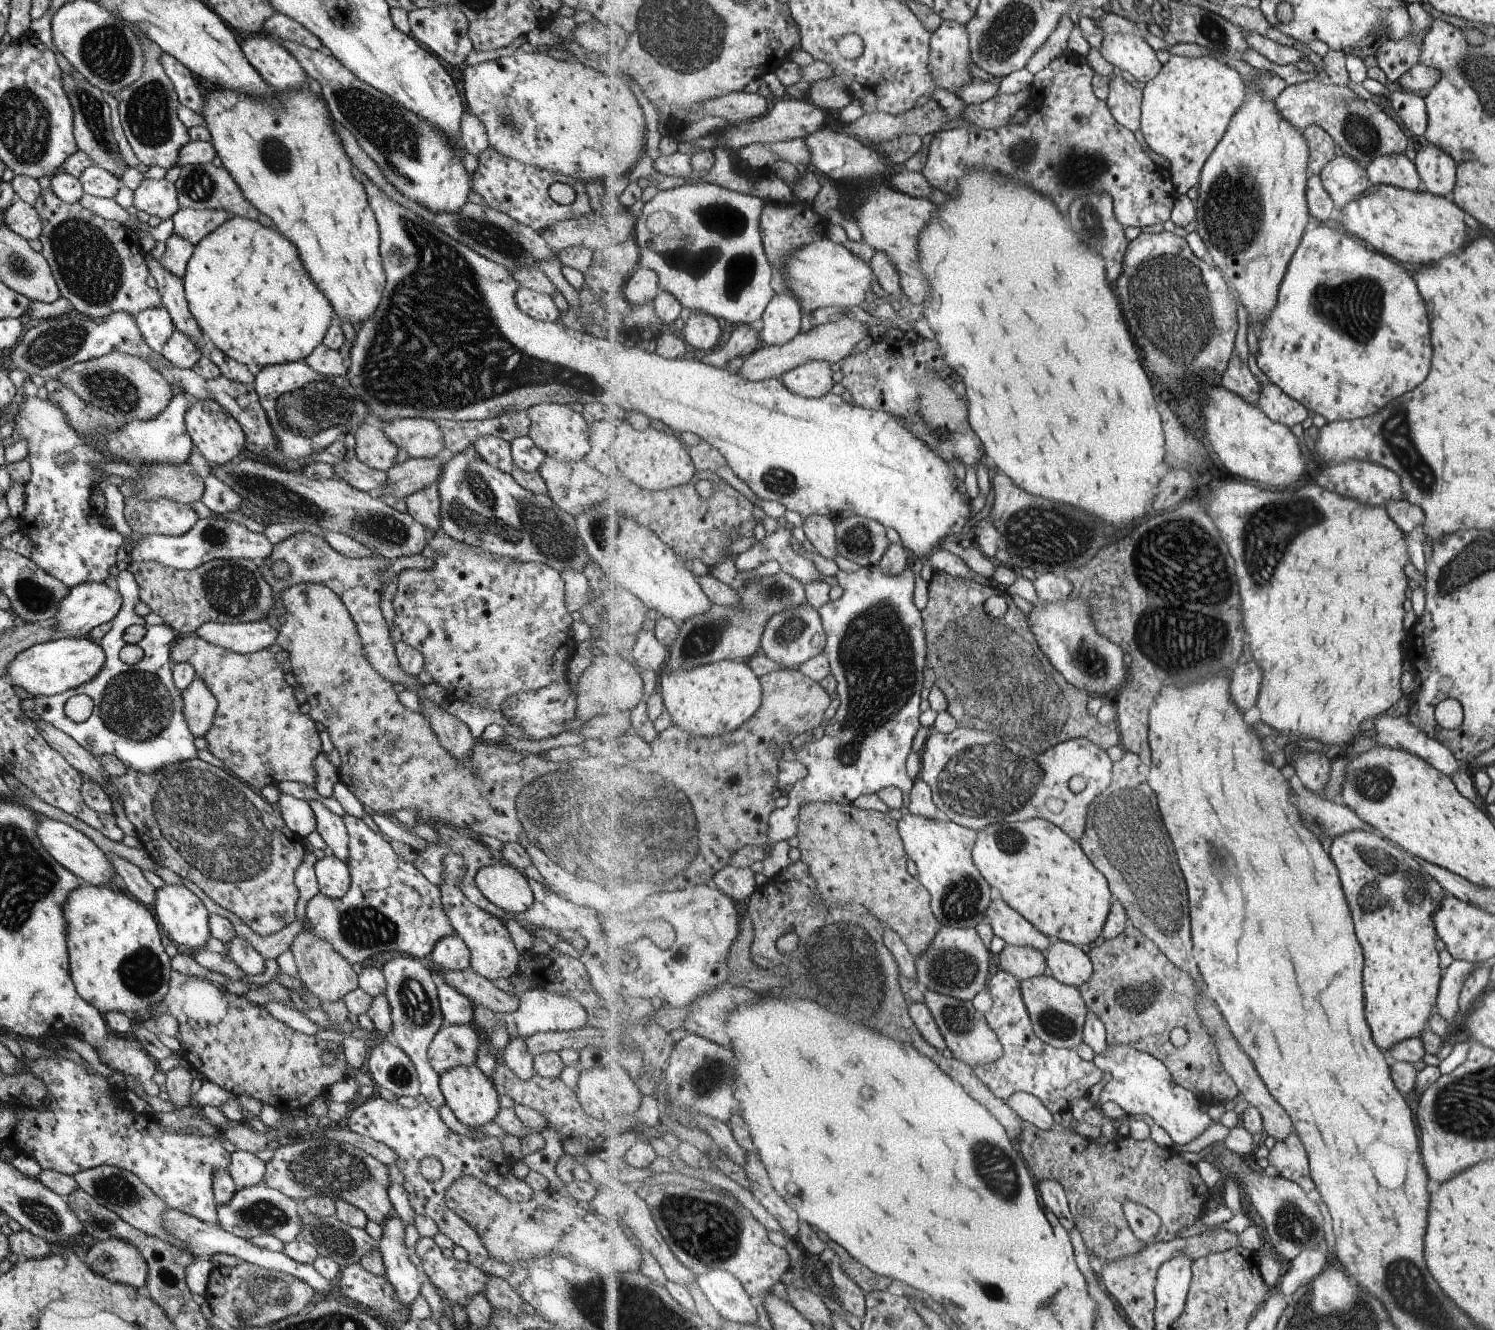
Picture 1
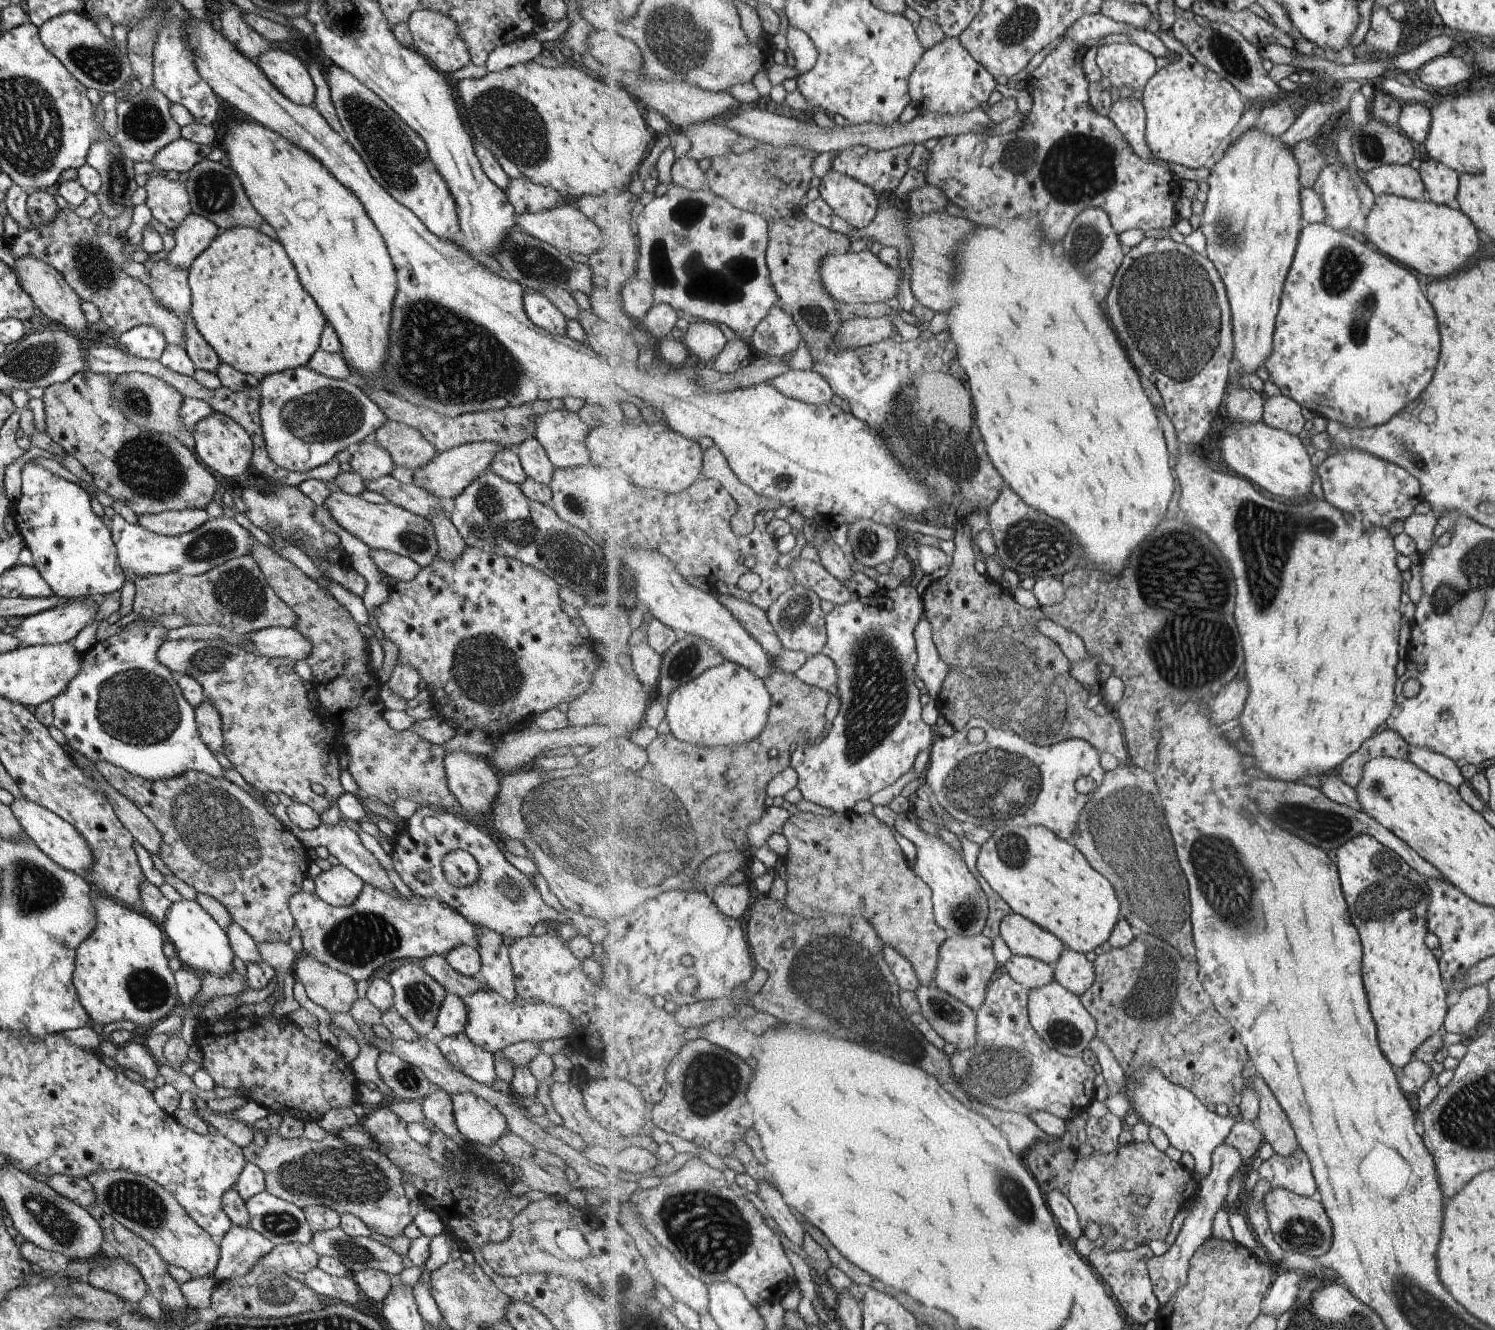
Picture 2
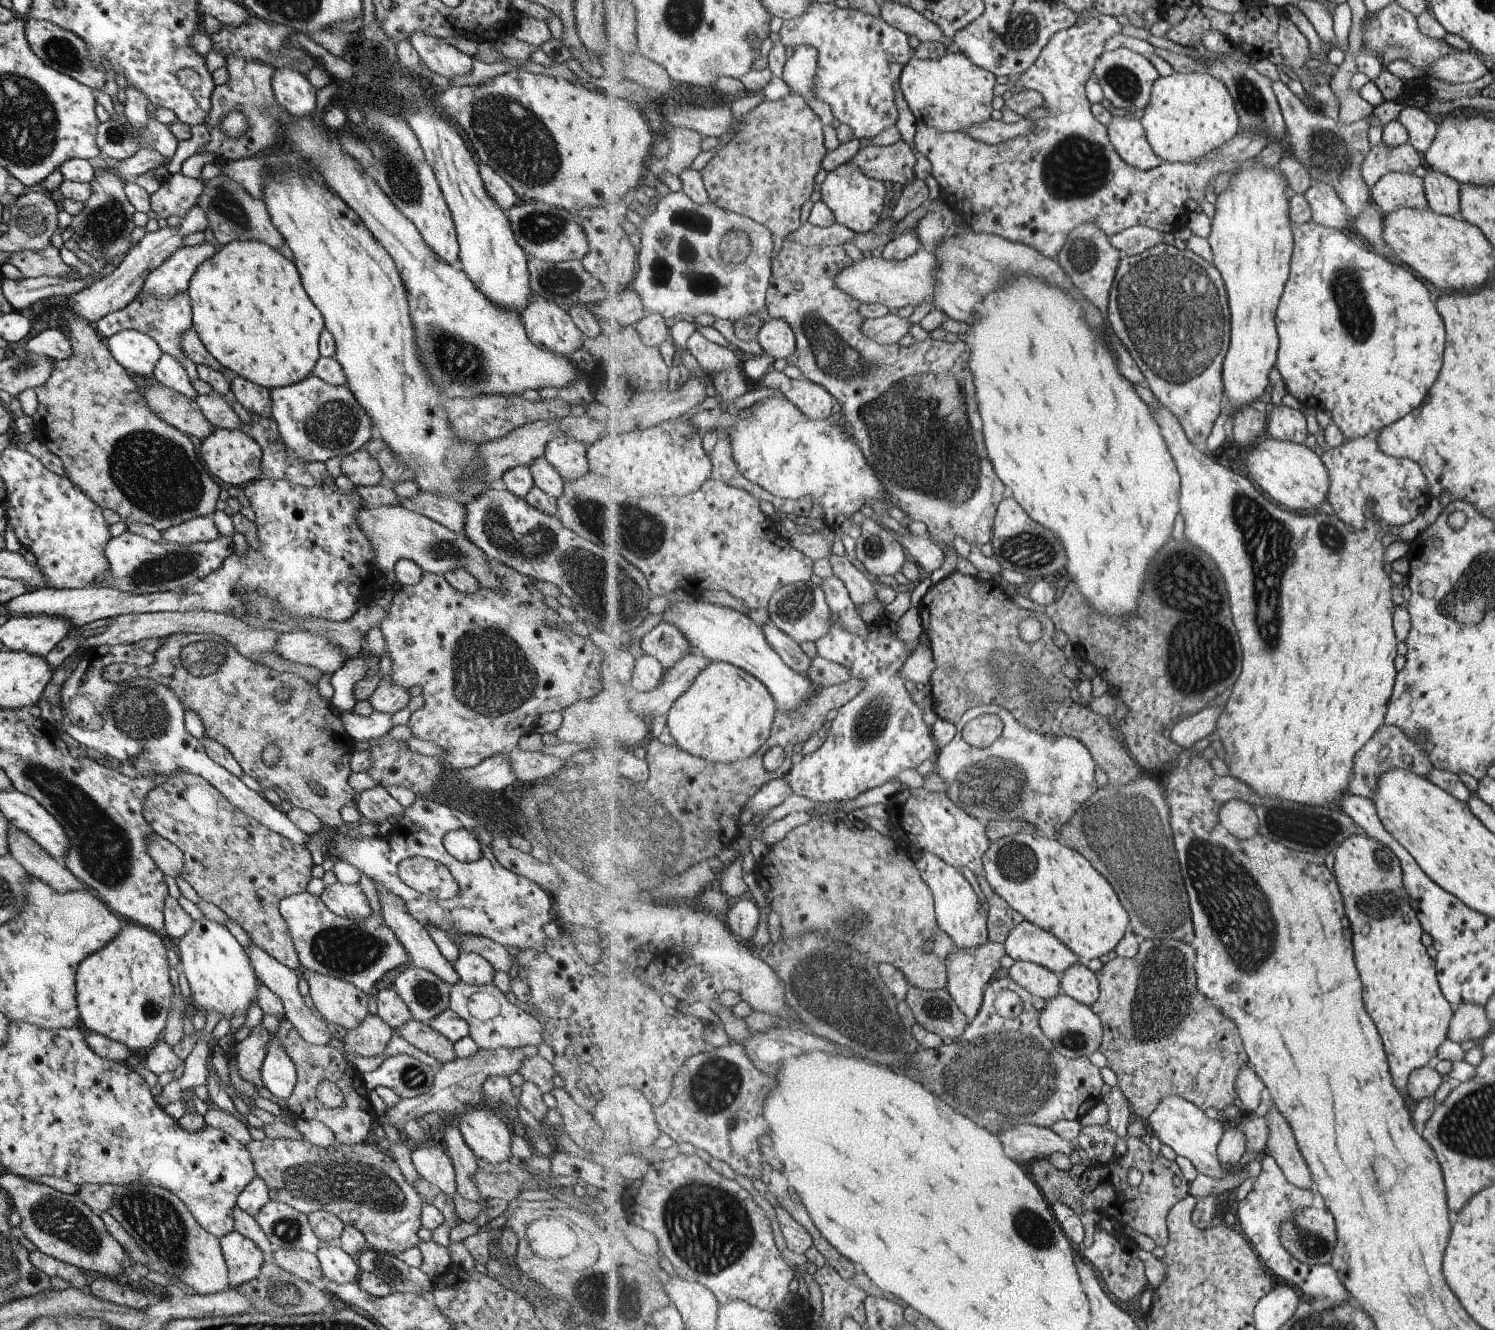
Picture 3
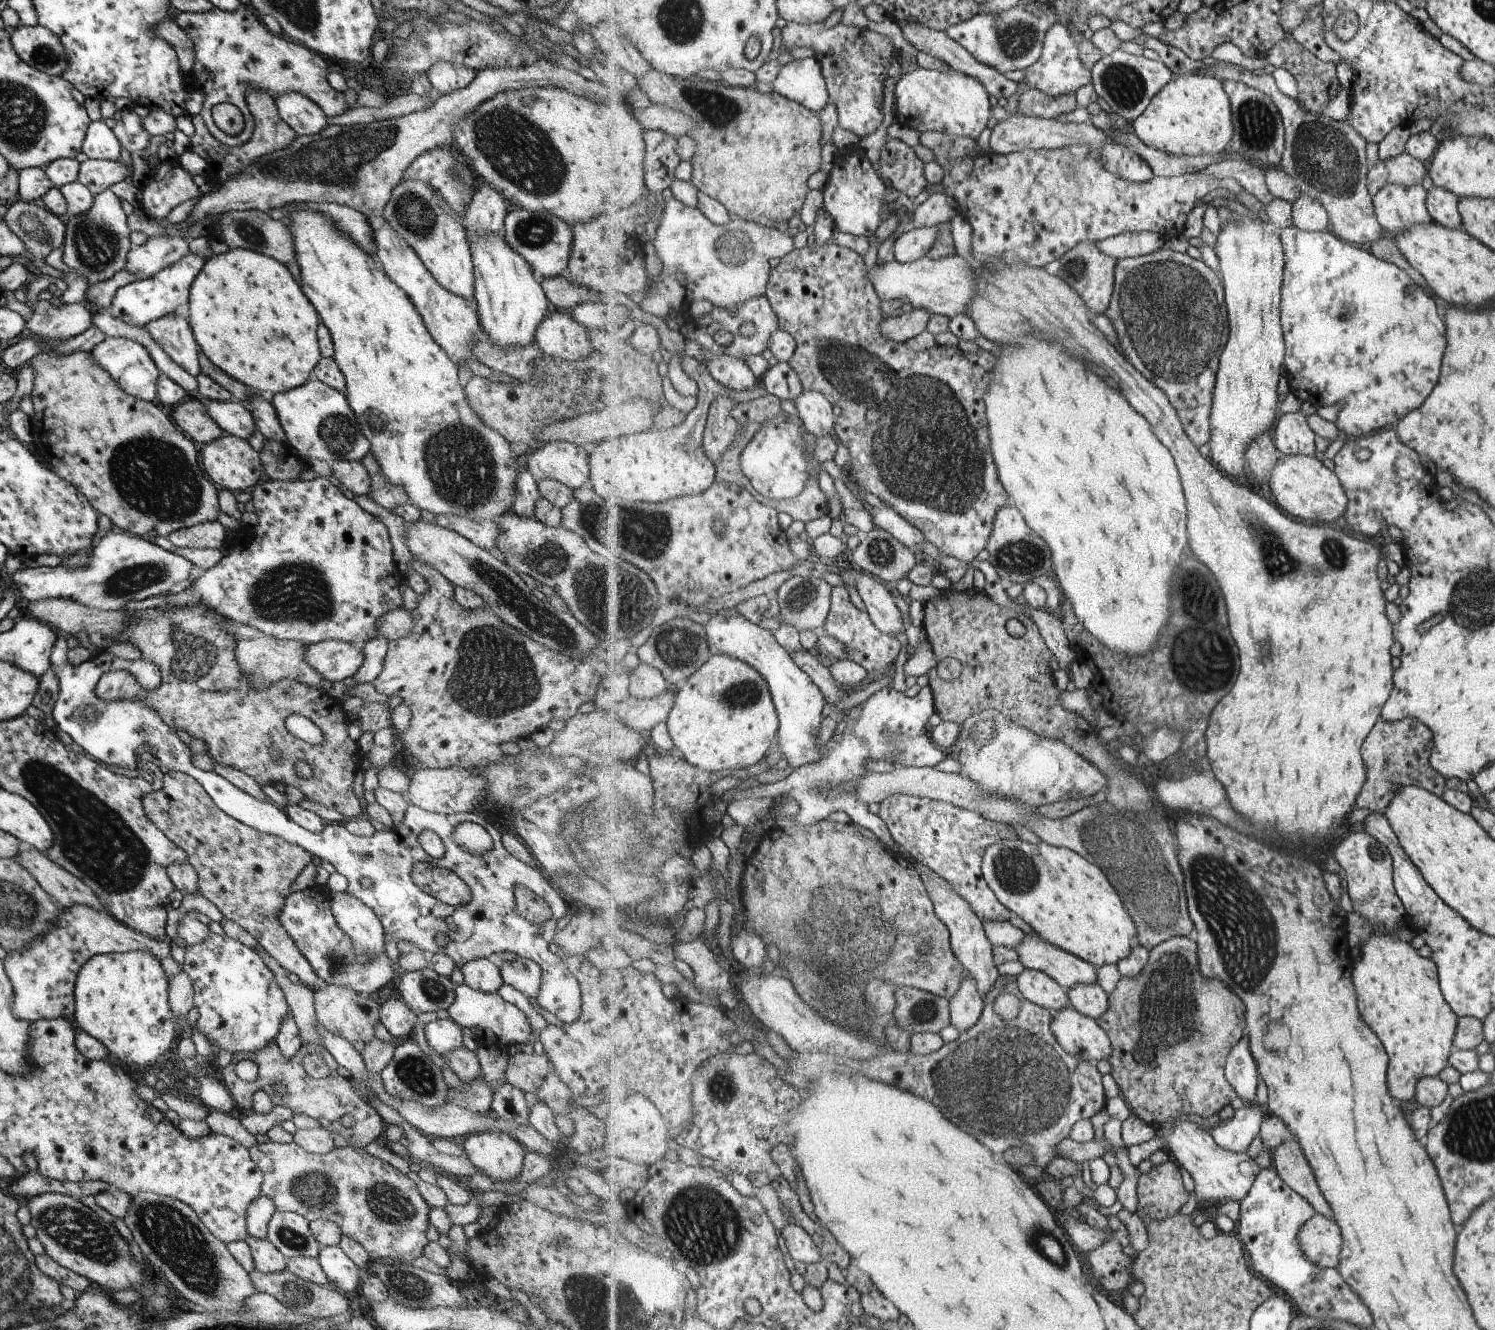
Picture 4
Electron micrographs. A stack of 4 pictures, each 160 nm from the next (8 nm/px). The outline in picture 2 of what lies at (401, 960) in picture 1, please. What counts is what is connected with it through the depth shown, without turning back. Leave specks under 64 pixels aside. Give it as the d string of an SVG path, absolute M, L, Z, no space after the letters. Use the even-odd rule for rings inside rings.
M416 962L401 964L386 976L386 982L393 990L393 1008L413 1028L417 1037L425 1038L427 1032L435 1025L435 1020L441 1002L445 1000L446 992L436 980L428 976ZM431 1086L429 1094L420 1101L421 1112L425 1119L429 1120L437 1130L441 1130L449 1140L457 1145L467 1145L466 1139L457 1131L453 1119L452 1103L450 1096L441 1088Z

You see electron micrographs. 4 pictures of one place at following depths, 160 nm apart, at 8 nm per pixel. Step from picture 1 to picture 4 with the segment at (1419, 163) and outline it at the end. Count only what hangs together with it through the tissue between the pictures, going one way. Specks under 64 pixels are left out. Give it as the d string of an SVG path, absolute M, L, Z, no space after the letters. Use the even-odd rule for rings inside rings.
M1432 186L1426 196L1426 205L1432 220L1446 227L1461 227L1457 197L1450 190Z

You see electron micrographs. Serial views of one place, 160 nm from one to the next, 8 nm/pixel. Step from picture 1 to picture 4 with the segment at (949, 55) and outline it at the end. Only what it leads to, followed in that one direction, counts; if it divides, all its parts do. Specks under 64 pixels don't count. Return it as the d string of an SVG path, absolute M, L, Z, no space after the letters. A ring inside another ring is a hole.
M917 67L907 72L895 84L896 122L917 132L939 131L956 137L979 140L991 120L991 100L987 87L974 76L964 72L933 70Z

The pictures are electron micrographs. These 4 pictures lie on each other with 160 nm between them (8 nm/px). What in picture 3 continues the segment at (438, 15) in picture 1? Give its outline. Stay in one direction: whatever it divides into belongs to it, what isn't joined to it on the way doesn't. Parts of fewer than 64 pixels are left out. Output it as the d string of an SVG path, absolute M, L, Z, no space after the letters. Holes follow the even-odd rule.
M416 30L408 39L421 62L439 76L445 76L445 78L463 76L472 69L472 58L453 46L441 42L439 37Z

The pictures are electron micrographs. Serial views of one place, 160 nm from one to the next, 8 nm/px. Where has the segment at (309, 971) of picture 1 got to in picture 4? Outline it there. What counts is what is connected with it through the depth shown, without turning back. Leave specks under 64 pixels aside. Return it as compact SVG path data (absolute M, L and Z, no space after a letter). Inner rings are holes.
M325 984L312 991L315 1006L315 1020L331 1034L344 1038L347 1042L364 1042L373 1037L373 1025L378 1020L379 1007L370 996L355 992L346 986Z

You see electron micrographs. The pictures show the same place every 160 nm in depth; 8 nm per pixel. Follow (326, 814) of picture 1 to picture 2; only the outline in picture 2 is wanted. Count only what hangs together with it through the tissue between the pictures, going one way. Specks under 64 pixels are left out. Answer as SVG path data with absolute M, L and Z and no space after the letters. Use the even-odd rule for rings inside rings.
M342 822L337 824L322 824L320 823L316 828L312 830L300 830L293 826L293 830L290 830L299 840L299 843L306 849L314 849L316 846L322 846L327 849L329 855L337 859L339 865L351 870L362 882L369 884L377 890L383 890L383 892L391 892L391 894L397 894L397 890L388 880L385 870L381 867L379 862L374 856L361 844L359 838L353 830L349 830Z

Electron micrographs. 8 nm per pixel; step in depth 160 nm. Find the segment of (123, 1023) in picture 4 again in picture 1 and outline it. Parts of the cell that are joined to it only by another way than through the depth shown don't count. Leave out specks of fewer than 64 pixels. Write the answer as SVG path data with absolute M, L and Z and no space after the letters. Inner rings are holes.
M81 883L65 898L63 914L67 924L67 959L71 983L77 995L91 1004L101 1016L107 1012L121 1012L130 1016L141 1014L166 996L170 959L161 945L156 921L145 906L119 887Z

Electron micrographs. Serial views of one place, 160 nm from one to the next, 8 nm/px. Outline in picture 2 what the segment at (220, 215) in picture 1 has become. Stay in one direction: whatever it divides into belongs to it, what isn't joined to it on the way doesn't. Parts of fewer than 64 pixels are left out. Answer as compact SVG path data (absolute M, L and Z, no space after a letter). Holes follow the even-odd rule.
M189 214L185 218L185 222L173 230L172 236L175 239L175 246L166 254L165 262L169 266L173 266L175 270L189 272L191 262L194 262L195 258L203 253L203 250L207 250L207 246L219 234L219 229L207 218L202 218L197 214Z

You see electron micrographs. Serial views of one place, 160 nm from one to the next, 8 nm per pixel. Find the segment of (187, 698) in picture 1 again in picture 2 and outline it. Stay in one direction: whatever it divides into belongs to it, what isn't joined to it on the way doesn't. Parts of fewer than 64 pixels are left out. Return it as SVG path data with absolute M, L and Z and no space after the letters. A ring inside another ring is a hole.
M203 698L201 704L194 708L193 714L195 728L203 745L211 754L221 753L223 740L217 710L213 706L209 706L209 702Z

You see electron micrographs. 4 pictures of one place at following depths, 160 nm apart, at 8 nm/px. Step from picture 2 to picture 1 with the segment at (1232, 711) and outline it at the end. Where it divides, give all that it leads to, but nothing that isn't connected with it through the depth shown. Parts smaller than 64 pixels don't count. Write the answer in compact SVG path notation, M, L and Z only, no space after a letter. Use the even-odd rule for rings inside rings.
M1254 659L1247 664L1241 664L1235 670L1231 692L1233 692L1235 704L1241 710L1247 712L1256 707L1263 685L1263 676L1263 668Z

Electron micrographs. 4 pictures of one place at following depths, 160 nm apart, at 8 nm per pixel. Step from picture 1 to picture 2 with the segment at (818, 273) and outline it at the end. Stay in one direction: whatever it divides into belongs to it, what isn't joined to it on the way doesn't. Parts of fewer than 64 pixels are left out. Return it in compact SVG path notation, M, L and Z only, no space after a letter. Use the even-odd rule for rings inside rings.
M833 252L823 262L822 284L835 300L849 305L894 302L901 282L901 270L891 268L873 252Z

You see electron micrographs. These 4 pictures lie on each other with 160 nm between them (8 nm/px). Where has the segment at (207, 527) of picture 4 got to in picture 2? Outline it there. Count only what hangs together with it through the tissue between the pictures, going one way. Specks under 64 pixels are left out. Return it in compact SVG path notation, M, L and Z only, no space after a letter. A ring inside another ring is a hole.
M204 509L167 510L155 515L137 515L137 523L144 530L167 537L186 534L208 519Z

